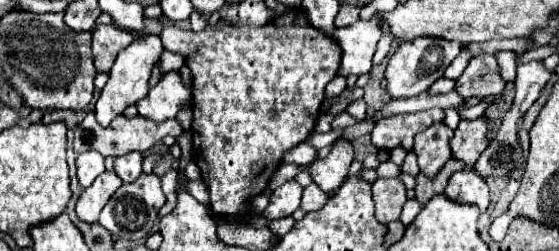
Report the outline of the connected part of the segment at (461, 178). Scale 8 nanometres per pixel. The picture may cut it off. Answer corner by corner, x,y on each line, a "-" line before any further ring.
471,169
457,171
449,177
449,183
445,187
445,195
459,203
473,203
485,213
489,205
489,189
483,179
479,179

